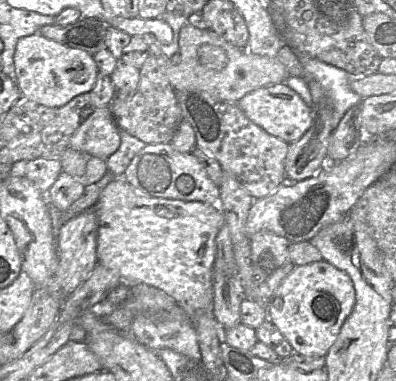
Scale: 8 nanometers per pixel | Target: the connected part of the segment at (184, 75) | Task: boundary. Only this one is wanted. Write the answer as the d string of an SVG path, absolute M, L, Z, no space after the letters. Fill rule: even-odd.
M187 22L179 31L178 41L180 55L178 64L174 64L155 45L150 45L148 50L150 55L157 57L175 92L204 91L213 98L238 103L241 98L258 88L284 83L288 77L291 77L277 57L255 55L247 49L240 49L210 29L198 29ZM204 44L218 46L226 52L228 62L225 68L216 71L201 64L198 50Z

